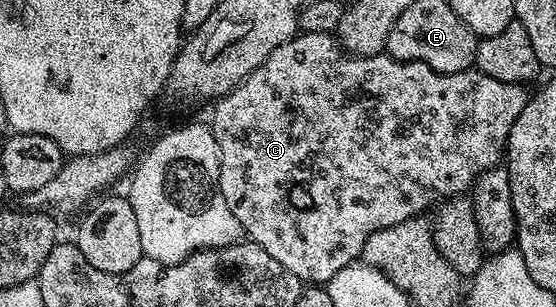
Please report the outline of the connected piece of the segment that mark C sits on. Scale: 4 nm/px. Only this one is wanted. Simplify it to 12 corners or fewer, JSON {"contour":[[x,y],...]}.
{"contour":[[301,32],[213,103],[304,284],[503,161],[527,91]]}

